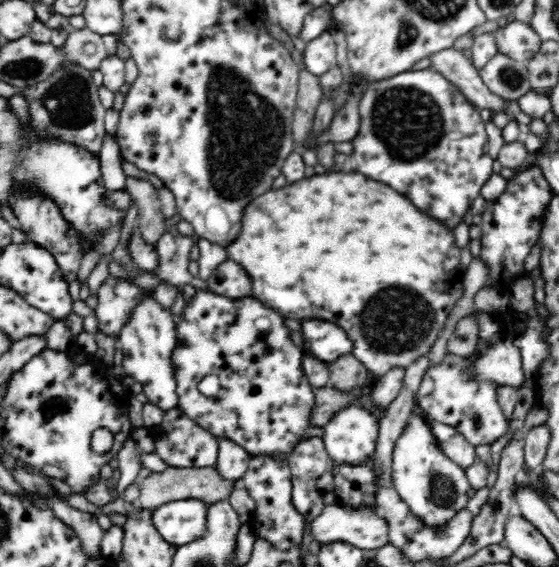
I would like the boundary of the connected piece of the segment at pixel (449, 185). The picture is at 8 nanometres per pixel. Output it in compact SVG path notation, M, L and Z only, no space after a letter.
M434 68L425 70L411 70L407 72L400 72L398 75L392 76L390 79L380 80L378 83L368 84L368 87L363 92L359 104L360 113L360 130L357 134L357 138L353 140L353 146L355 146L353 155L347 156L347 160L342 165L343 172L351 172L351 170L357 170L373 180L379 180L379 182L385 182L389 184L391 188L395 188L397 192L405 194L419 210L427 212L429 216L437 220L442 220L449 229L453 230L459 222L463 221L465 212L471 207L471 203L480 194L482 186L490 179L494 174L493 164L495 159L491 158L488 149L488 136L485 132L485 124L481 118L479 109L473 106L468 98L465 97L458 87L452 82L449 82L439 71Z

